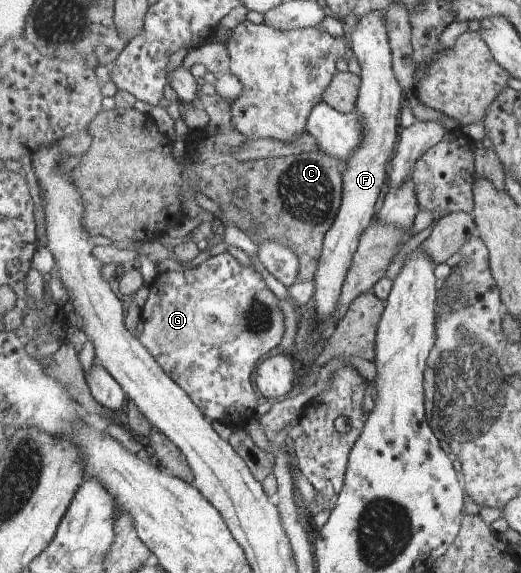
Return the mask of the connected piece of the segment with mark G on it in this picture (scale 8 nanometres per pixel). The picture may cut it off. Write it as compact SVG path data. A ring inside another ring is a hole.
M228 252L209 258L200 266L184 272L166 272L157 275L153 282L149 285L149 295L145 305L141 308L140 320L143 324L143 330L140 335L140 341L150 350L155 360L171 375L171 378L178 382L187 394L202 408L202 411L211 418L212 421L219 421L227 425L232 430L240 430L248 418L253 418L255 408L259 404L260 394L257 388L253 386L253 370L257 360L263 354L269 354L273 348L277 348L283 340L286 333L285 313L281 310L277 296L267 288L265 280L261 278L261 274L255 270L255 267L241 266L239 260L235 256L231 256Z

